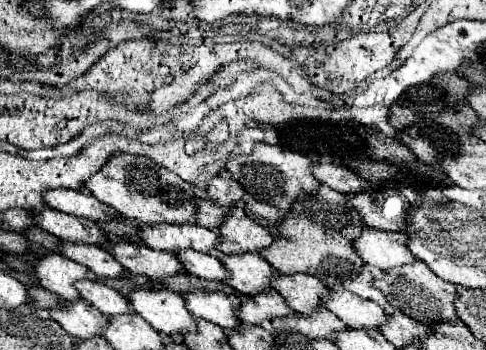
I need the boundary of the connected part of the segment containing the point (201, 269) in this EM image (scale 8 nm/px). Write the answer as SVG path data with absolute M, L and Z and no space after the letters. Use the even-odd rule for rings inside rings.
M183 250L179 254L181 262L185 262L185 270L193 276L205 278L205 280L217 280L223 282L229 278L229 270L219 262L219 258L211 254L201 254L197 250Z

